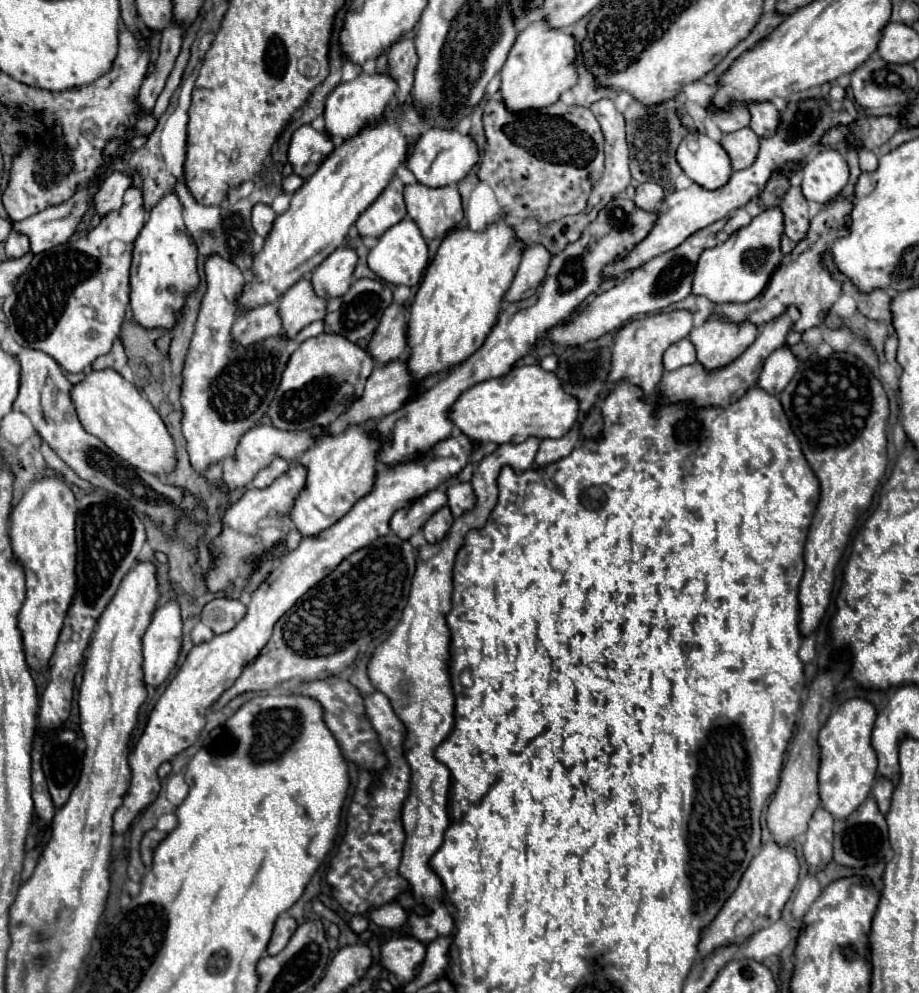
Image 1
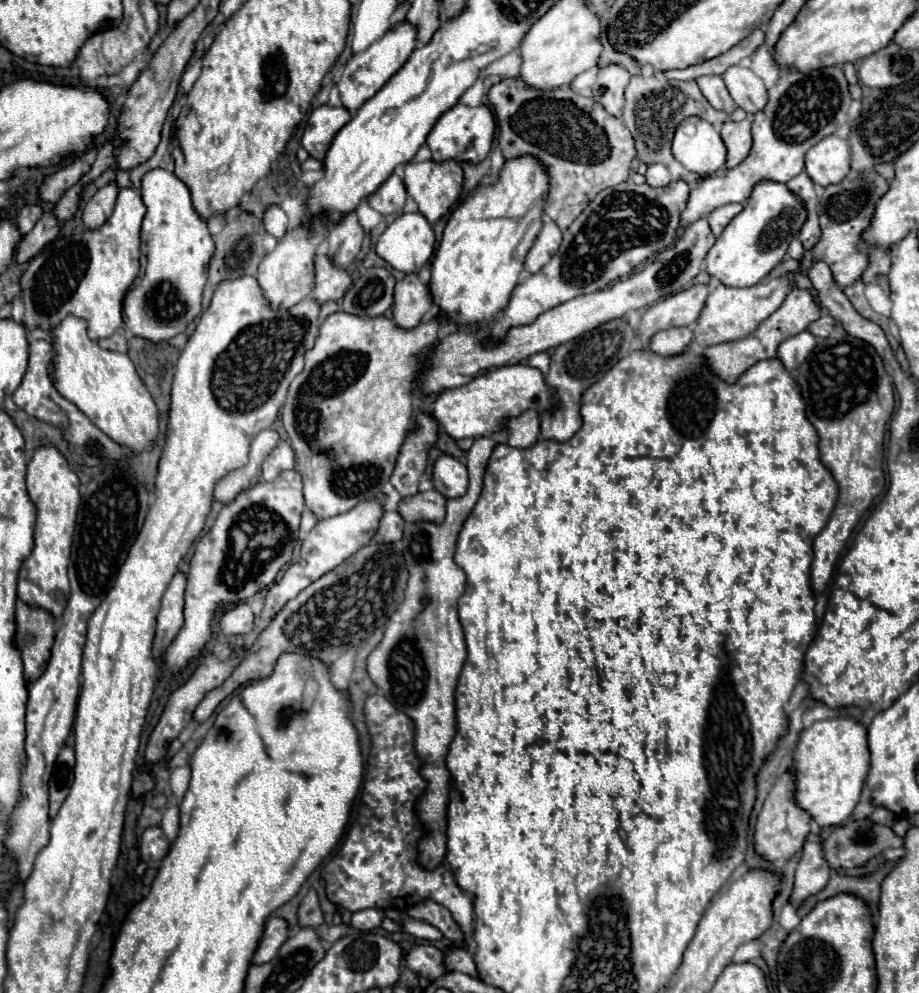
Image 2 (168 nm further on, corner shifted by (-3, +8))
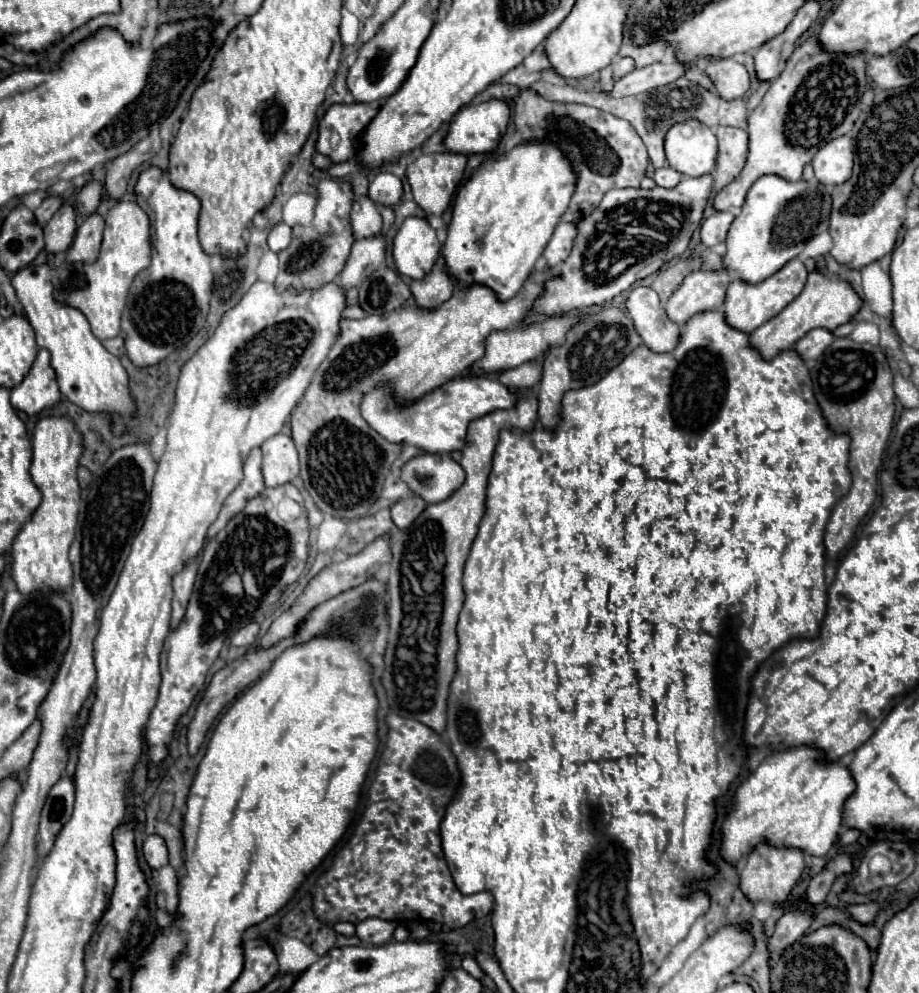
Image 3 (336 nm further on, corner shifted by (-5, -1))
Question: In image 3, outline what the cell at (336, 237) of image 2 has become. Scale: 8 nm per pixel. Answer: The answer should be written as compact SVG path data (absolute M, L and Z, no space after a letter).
M368 195L360 197L352 207L352 231L356 239L370 237L382 231L382 217L378 213L376 201L370 201Z

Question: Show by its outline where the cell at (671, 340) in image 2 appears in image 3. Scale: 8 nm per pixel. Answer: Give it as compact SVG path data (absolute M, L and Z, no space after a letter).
M652 287L632 289L626 309L638 329L638 335L652 351L668 353L674 349L680 337L680 325L666 317L664 305Z

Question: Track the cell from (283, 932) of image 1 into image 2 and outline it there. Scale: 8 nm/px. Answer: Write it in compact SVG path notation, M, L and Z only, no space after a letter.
M270 916L260 946L254 954L254 964L264 964L272 960L280 950L280 946L286 942L286 938L288 938L288 922L280 916Z

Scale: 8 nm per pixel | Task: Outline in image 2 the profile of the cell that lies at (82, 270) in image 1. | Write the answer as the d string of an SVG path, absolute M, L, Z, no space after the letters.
M122 188L118 194L114 212L100 228L84 230L80 234L60 234L60 236L56 236L56 240L52 240L52 244L48 244L48 248L44 248L40 254L36 254L20 278L22 300L24 300L22 324L28 330L40 328L40 330L52 332L52 328L56 328L56 324L60 324L60 320L64 320L66 316L76 316L76 318L84 318L88 322L90 340L96 342L96 340L112 336L122 326L122 302L124 302L124 296L126 296L130 284L138 276L140 224L142 224L144 212L146 212L146 208L144 208L140 192L134 188Z

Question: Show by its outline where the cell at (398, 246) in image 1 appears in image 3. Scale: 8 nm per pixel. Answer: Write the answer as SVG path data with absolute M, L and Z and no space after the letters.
M408 217L394 237L392 253L402 275L422 279L432 271L440 255L440 241L426 219Z

